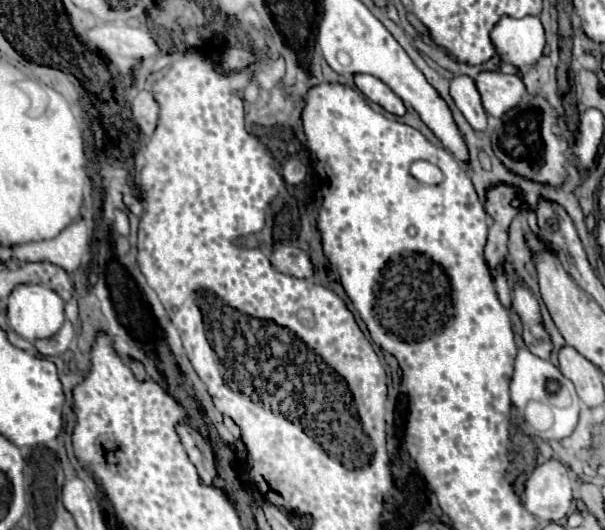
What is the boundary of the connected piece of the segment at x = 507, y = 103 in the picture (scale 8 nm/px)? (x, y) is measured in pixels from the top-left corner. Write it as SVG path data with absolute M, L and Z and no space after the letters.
M482 71L476 77L476 87L482 95L486 113L502 117L506 111L516 107L526 93L520 75L506 75L500 71Z

